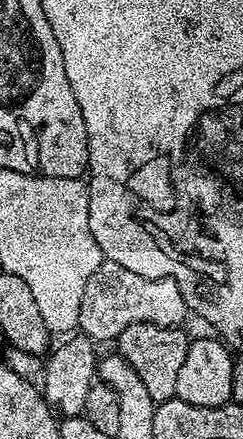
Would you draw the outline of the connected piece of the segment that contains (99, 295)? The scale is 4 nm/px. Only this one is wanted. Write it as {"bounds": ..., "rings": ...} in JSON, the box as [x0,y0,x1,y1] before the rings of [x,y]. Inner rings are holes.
{"bounds":[79,261,187,340],"rings":[[[103,261],[95,273],[91,273],[91,281],[87,281],[87,289],[83,289],[82,304],[79,305],[79,331],[87,338],[116,340],[127,325],[150,323],[160,327],[175,327],[184,324],[187,308],[183,301],[183,293],[179,293],[179,285],[173,279],[148,279],[139,277],[139,273],[131,273],[131,269],[123,269],[123,265],[115,265]]]}

